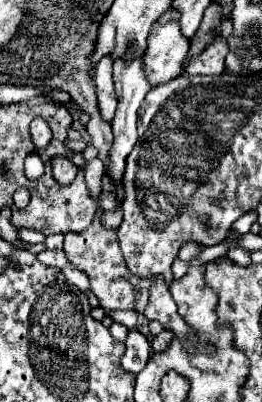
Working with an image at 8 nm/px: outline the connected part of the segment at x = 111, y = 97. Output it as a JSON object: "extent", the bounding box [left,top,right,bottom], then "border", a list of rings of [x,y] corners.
{"extent":[95,55,117,121],"border":[[[105,55],[105,59],[101,59],[97,63],[95,87],[97,87],[101,117],[105,121],[111,121],[115,115],[115,107],[117,107],[117,93],[115,93],[115,85],[113,85],[113,57],[111,55]]]}

